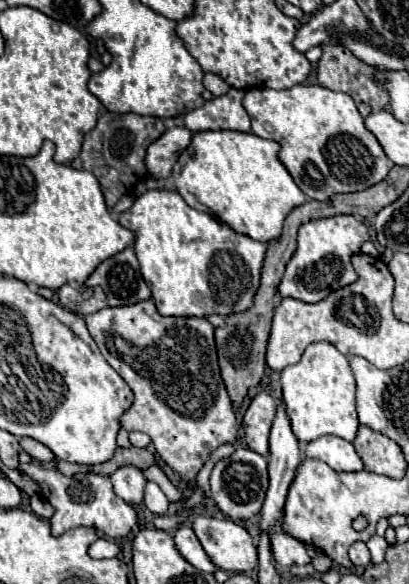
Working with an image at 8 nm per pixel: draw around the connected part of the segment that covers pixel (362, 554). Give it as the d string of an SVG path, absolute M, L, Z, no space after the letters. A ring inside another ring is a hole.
M357 541L357 543L351 545L349 559L353 561L355 567L367 567L367 565L371 565L371 553L369 553L367 545L361 543L361 541Z

